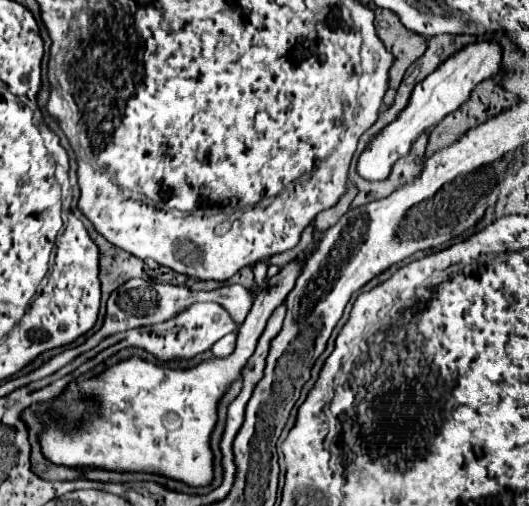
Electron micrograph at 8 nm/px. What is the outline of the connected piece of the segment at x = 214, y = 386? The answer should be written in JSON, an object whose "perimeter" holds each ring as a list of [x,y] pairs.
{"perimeter":[[[295,258],[287,266],[283,266],[279,274],[267,280],[267,288],[263,288],[263,292],[255,296],[255,302],[251,306],[247,320],[238,328],[237,348],[231,356],[207,360],[191,370],[173,370],[173,368],[157,366],[139,358],[129,358],[111,366],[101,376],[83,382],[81,392],[85,396],[95,396],[101,402],[101,410],[93,412],[79,430],[65,432],[65,430],[49,428],[47,432],[43,432],[41,448],[45,458],[51,460],[53,464],[63,464],[63,466],[105,468],[105,470],[123,470],[123,472],[131,472],[131,470],[155,472],[155,474],[181,480],[189,486],[207,486],[213,478],[213,454],[209,448],[209,436],[217,420],[217,400],[225,394],[227,386],[239,378],[239,370],[245,366],[247,358],[253,354],[257,338],[261,336],[267,318],[273,314],[275,306],[285,302],[287,294],[295,286],[295,280],[299,278],[299,272],[303,270],[303,264],[305,260]]]}

